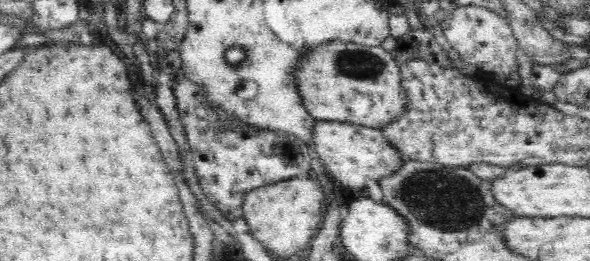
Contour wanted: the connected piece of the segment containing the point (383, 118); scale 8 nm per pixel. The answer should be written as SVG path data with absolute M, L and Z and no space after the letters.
M340 41L328 44L304 64L302 72L298 72L302 99L308 112L319 121L357 124L375 129L389 127L409 111L411 102L408 90L402 82L400 66L391 49L385 46L366 47L355 43L340 43Z

